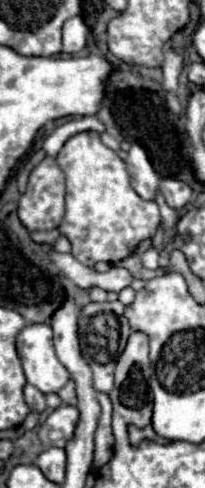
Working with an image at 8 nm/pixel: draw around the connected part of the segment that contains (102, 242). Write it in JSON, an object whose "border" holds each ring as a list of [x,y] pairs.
{"border":[[[86,131],[86,133],[78,133],[70,137],[64,143],[62,151],[58,153],[56,163],[66,175],[66,213],[58,229],[70,239],[72,255],[82,265],[94,267],[100,261],[118,263],[138,247],[138,241],[146,237],[154,237],[160,225],[160,211],[156,201],[146,201],[132,189],[124,161],[116,155],[116,151],[112,151],[100,141],[96,131]]]}

